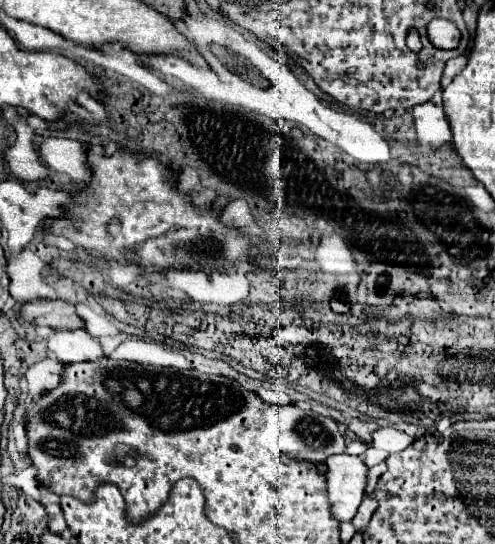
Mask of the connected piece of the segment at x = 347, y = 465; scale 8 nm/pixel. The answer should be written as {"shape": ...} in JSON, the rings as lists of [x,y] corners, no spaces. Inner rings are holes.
{"shape":[[[332,455],[328,457],[328,499],[332,503],[332,515],[342,521],[352,521],[368,485],[368,467],[362,457]]]}

